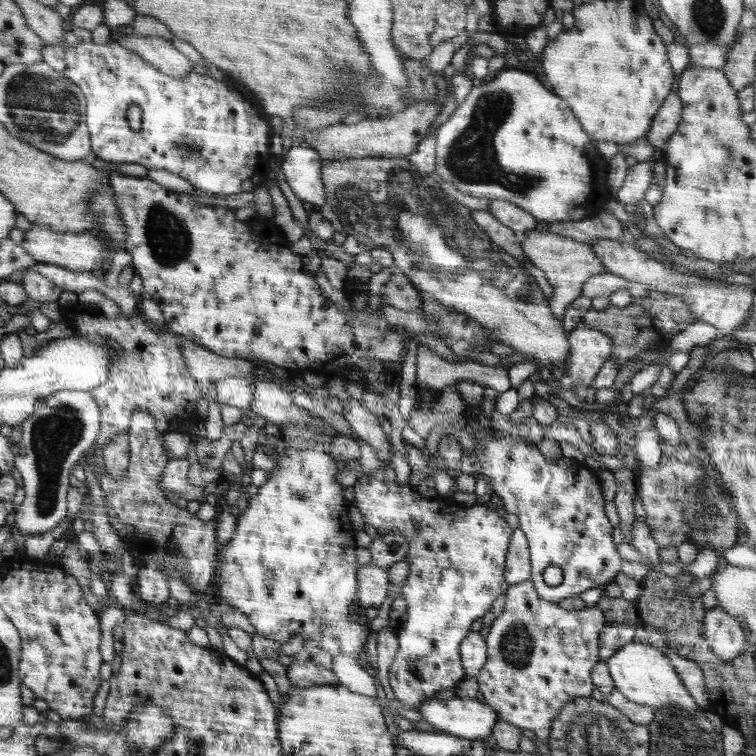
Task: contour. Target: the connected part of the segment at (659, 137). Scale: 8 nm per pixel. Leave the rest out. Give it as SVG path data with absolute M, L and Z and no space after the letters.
M672 93L664 99L659 114L655 116L648 132L648 142L654 147L662 147L665 140L675 133L676 127L683 120L683 101L678 93Z

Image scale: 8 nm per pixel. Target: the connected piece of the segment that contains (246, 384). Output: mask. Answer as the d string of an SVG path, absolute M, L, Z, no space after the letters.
M247 377L217 379L215 389L213 400L238 409L250 408L252 400L254 400L253 381Z

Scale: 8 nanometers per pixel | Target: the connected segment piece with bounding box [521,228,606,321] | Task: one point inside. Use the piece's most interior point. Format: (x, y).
(566, 263)

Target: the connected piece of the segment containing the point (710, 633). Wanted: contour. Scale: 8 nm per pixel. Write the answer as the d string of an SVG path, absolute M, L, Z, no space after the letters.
M716 605L707 609L703 623L705 639L716 656L724 660L736 658L746 647L746 630L722 607Z

